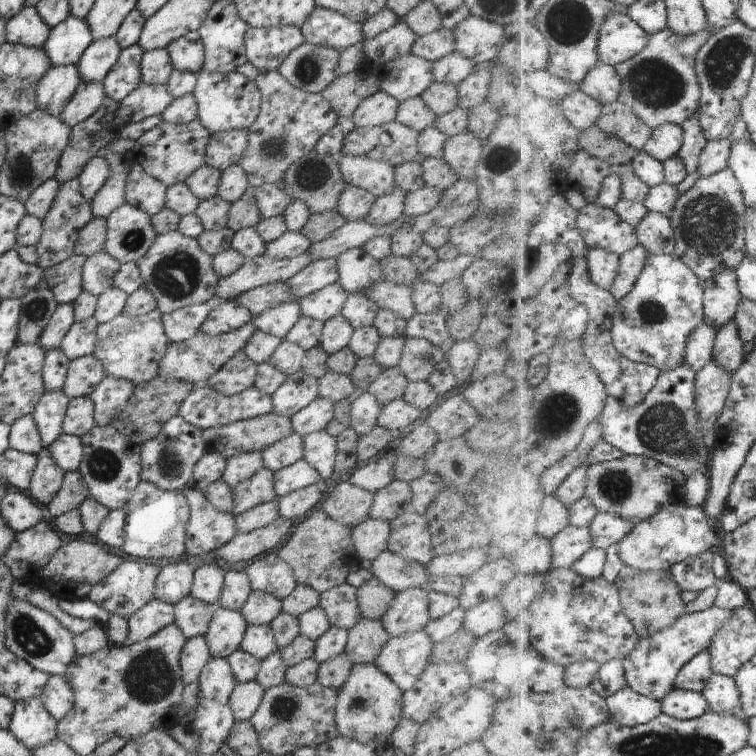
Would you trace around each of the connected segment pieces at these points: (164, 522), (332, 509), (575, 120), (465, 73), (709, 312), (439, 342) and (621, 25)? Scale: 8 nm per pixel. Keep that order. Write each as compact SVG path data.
M140 481L126 504L125 543L122 550L136 558L178 558L185 554L189 504L181 492L165 491L154 484Z
M347 478L327 490L322 510L336 522L351 528L369 518L373 493L352 484Z
M581 88L572 92L568 98L560 100L560 104L564 108L566 118L582 132L598 125L604 110L604 105L599 100L586 94Z
M458 51L443 56L440 60L433 62L433 77L437 83L457 85L468 78L474 67L475 62L468 60Z
M725 269L716 278L706 282L705 313L706 322L722 330L737 316L742 304L738 269Z
M444 309L430 314L416 313L408 320L406 335L411 339L426 339L430 344L438 346L442 354L447 355L454 346L455 340L450 336L446 324L447 312Z
M626 12L612 14L604 22L600 34L600 58L605 63L622 64L638 56L650 44L651 34L648 34Z

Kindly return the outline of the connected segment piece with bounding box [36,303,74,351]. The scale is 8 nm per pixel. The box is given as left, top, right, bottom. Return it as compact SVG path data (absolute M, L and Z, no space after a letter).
M58 303L36 344L45 351L58 349L72 324L74 324L74 306Z

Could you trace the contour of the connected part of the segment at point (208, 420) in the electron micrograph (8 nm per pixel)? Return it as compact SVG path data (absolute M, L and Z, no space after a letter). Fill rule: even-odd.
M203 384L196 386L180 405L179 415L198 430L206 430L218 425L232 424L233 422L250 420L259 416L266 416L273 412L271 397L260 392L256 387L247 388L240 394L224 396L218 394L210 386Z

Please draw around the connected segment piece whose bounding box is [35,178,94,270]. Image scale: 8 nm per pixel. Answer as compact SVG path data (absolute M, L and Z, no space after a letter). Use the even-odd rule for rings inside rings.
M76 178L61 183L52 203L52 208L42 220L42 234L38 244L35 244L35 250L40 256L37 265L46 270L46 268L52 268L52 266L56 266L56 264L74 255L74 244L78 242L81 228L93 218L91 202L84 200L84 196L80 192L79 180Z

